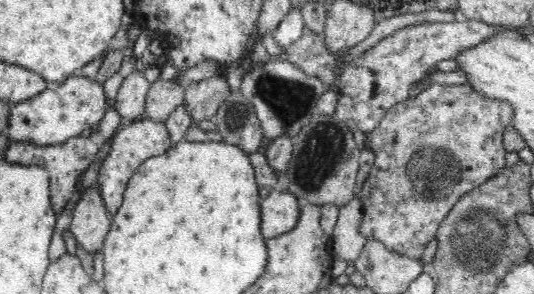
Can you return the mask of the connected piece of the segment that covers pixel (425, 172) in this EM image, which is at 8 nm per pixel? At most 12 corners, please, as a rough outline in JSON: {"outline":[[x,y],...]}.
{"outline":[[432,83],[367,134],[361,233],[420,260],[514,109]]}

